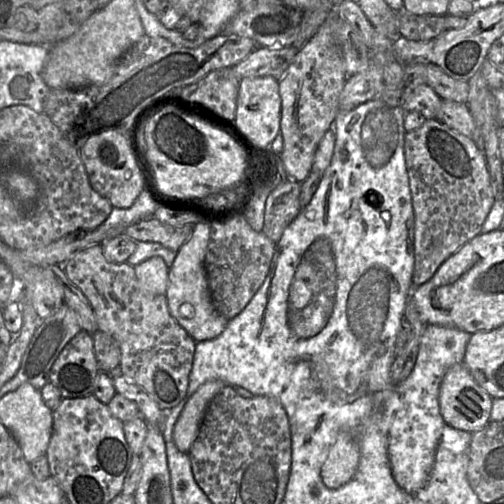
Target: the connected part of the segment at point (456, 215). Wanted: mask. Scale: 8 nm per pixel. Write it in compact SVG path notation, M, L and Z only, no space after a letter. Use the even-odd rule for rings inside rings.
M426 119L425 122L417 129L410 132L406 132L404 139L404 153L405 162L409 178L409 186L412 196L412 205L414 210L414 283L413 287L421 286L430 280L436 271L439 269L441 264L447 260L452 254L459 250L464 244L470 241L476 235L482 233L482 225L495 201L493 189L491 186L490 173L482 151L474 139L467 137L459 132L449 128L447 125L439 121L438 119Z

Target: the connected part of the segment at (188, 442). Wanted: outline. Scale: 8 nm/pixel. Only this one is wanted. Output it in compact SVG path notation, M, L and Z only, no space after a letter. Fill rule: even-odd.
M221 380L202 384L188 399L174 425L172 438L177 449L188 454L210 401L226 386Z

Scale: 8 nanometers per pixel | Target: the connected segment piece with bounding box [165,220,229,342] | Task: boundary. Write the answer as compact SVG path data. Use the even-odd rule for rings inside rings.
M200 220L196 223L188 240L178 249L169 268L165 293L170 314L196 342L216 338L229 321L219 313L211 299L208 277L204 267L210 237L210 221Z

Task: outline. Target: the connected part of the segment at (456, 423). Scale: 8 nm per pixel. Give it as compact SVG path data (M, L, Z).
M457 363L445 374L439 391L440 413L452 428L467 431L471 434L483 429L491 420L492 397L480 387L467 367Z

